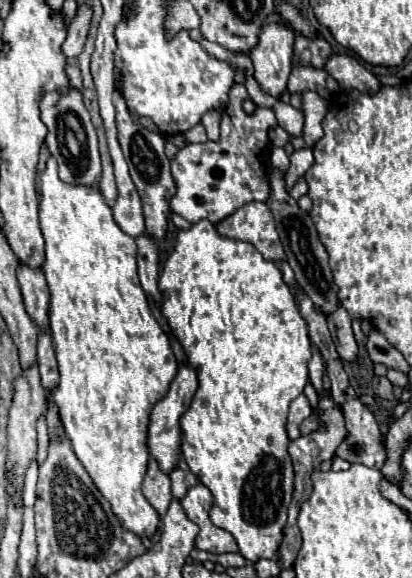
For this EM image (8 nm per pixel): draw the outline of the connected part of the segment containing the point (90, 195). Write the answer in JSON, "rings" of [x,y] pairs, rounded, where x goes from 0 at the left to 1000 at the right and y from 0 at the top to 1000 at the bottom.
{"rings":[[[119,270],[114,291],[100,298],[95,325],[95,394],[109,412],[114,439],[104,474],[124,502],[124,581],[148,647],[129,689],[143,702],[148,730],[177,782],[240,851],[269,869],[274,886],[299,903],[303,917],[318,917],[342,931],[367,927],[386,910],[386,889],[342,855],[342,834],[362,799],[357,737],[367,706],[405,682],[410,664],[430,647],[430,623],[410,585],[386,567],[362,536],[352,505],[342,502],[333,478],[333,422],[289,394],[245,329],[231,322],[148,315],[129,270]]]}

